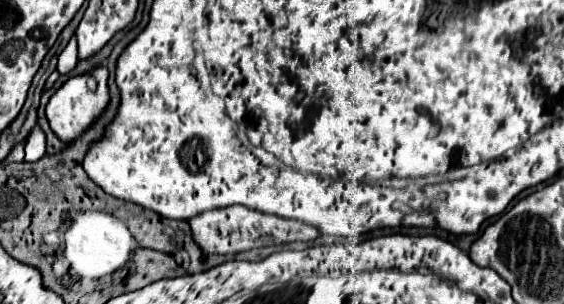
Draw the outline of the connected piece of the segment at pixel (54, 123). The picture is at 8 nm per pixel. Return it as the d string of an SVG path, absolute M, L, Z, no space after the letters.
M97 67L87 75L71 77L61 89L53 93L53 97L47 103L47 119L53 129L53 133L65 143L75 143L107 109L109 105L109 87L107 87L107 69Z

